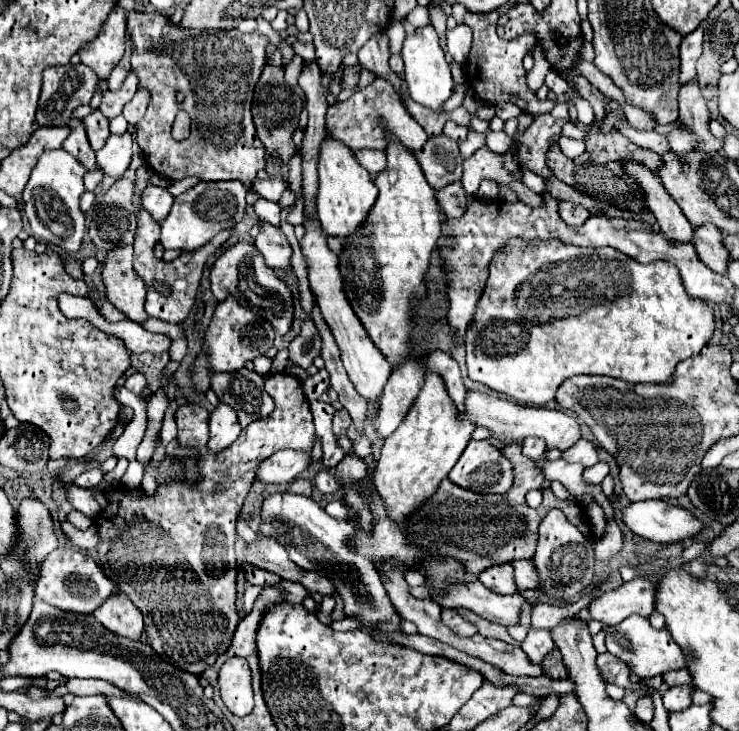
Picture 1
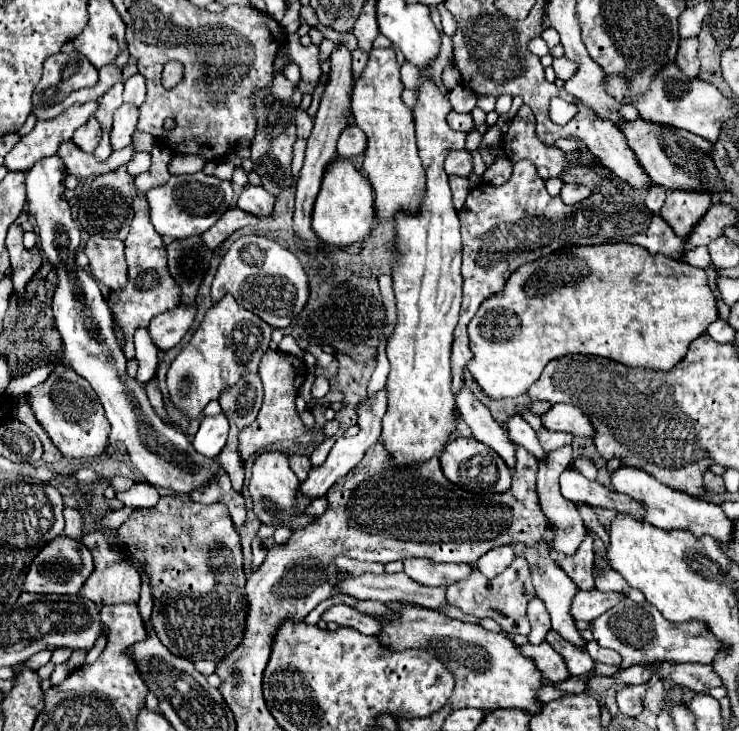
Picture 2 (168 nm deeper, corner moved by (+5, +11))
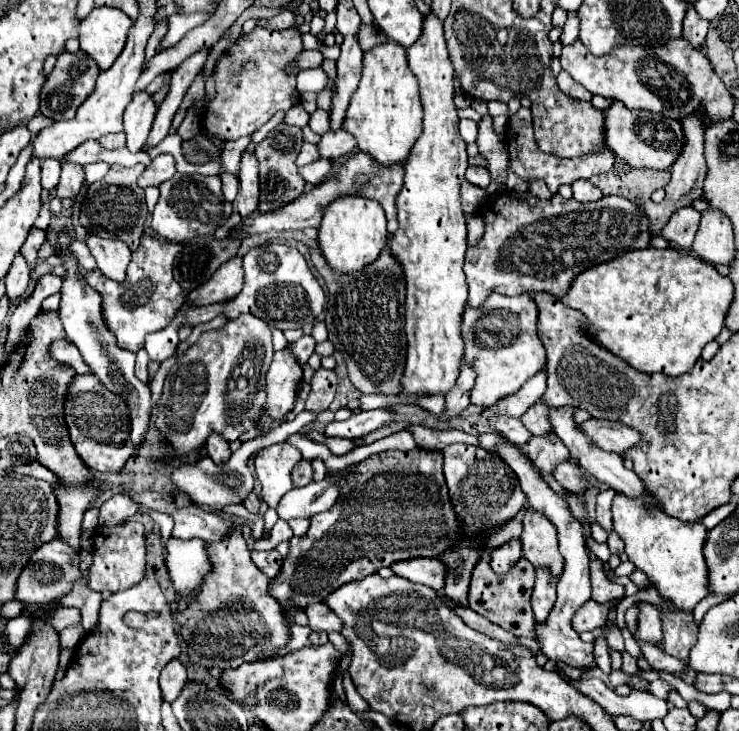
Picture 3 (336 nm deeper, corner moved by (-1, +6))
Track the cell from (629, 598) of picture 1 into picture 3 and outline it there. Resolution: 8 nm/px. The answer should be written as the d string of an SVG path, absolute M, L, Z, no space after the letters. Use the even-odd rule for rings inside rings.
M587 601L573 617L573 629L577 633L593 631L597 627L603 627L607 621L607 609L601 607L597 601Z

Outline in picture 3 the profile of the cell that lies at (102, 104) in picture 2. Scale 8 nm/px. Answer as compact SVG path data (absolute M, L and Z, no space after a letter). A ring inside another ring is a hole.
M117 133L117 135L101 137L99 143L101 143L105 149L119 149L119 147L125 147L125 133Z

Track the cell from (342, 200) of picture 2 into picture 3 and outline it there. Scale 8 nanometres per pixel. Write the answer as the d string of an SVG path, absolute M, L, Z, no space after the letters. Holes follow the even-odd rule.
M351 195L339 197L327 207L319 227L319 247L323 251L327 265L333 271L347 275L363 269L365 265L369 265L379 257L385 243L387 243L387 221L377 201Z

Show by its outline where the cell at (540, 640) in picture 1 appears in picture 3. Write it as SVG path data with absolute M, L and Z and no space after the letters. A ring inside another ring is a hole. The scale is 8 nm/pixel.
M535 569L535 589L533 589L533 597L531 597L535 621L543 623L547 619L547 615L557 599L555 589L557 589L557 585L551 585L551 573L547 573L547 569Z

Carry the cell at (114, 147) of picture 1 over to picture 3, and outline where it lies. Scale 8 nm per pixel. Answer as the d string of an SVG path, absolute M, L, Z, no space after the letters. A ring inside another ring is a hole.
M137 91L123 115L127 149L131 153L137 153L143 149L143 145L149 137L155 113L157 113L157 103L153 101L153 95L147 91Z

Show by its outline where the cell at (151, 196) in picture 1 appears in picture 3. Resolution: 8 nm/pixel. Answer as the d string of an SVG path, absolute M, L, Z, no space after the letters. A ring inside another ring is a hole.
M163 153L163 155L159 155L159 157L155 157L151 161L151 165L139 177L139 185L141 187L161 185L163 181L167 181L173 175L175 175L175 159L171 155L167 155L167 153Z

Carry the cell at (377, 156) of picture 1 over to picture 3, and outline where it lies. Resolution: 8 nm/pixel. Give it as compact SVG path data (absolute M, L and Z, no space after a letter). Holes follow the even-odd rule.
M337 129L337 131L329 131L321 137L321 141L317 143L317 149L319 149L319 155L321 157L327 157L327 159L337 159L337 157L343 157L343 155L349 155L355 151L355 139L343 131L343 129Z

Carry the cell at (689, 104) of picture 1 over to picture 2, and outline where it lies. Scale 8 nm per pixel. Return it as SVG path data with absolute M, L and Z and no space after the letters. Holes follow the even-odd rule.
M697 38L681 40L679 52L677 52L677 66L685 76L693 78L699 76L699 58L697 58Z

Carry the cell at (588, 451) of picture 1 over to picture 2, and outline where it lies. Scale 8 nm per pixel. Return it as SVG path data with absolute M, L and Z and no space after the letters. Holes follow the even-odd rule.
M541 430L539 434L539 442L547 452L553 452L557 448L569 446L573 442L573 434L569 432L551 432L551 430Z

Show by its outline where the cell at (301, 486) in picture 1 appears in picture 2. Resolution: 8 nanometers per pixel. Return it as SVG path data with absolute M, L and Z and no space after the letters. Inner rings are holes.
M297 454L289 458L289 466L291 466L291 470L297 474L299 482L303 482L305 476L309 474L309 470L311 470L311 462L309 462L309 458L307 458L307 456L297 456Z

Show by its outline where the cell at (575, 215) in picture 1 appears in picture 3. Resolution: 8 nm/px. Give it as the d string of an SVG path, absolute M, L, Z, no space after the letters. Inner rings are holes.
M575 181L573 183L573 199L575 201L589 203L589 201L597 201L601 197L603 197L603 193L591 181Z

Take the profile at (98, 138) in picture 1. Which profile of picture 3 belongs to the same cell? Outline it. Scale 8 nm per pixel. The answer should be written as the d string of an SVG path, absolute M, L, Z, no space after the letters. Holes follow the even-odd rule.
M85 141L85 143L79 145L75 151L67 153L67 157L63 157L63 161L77 163L77 165L81 165L81 167L85 167L85 165L89 165L89 163L97 163L97 161L125 163L125 165L127 165L127 157L125 157L125 155L109 153L109 151L105 151L97 141Z

